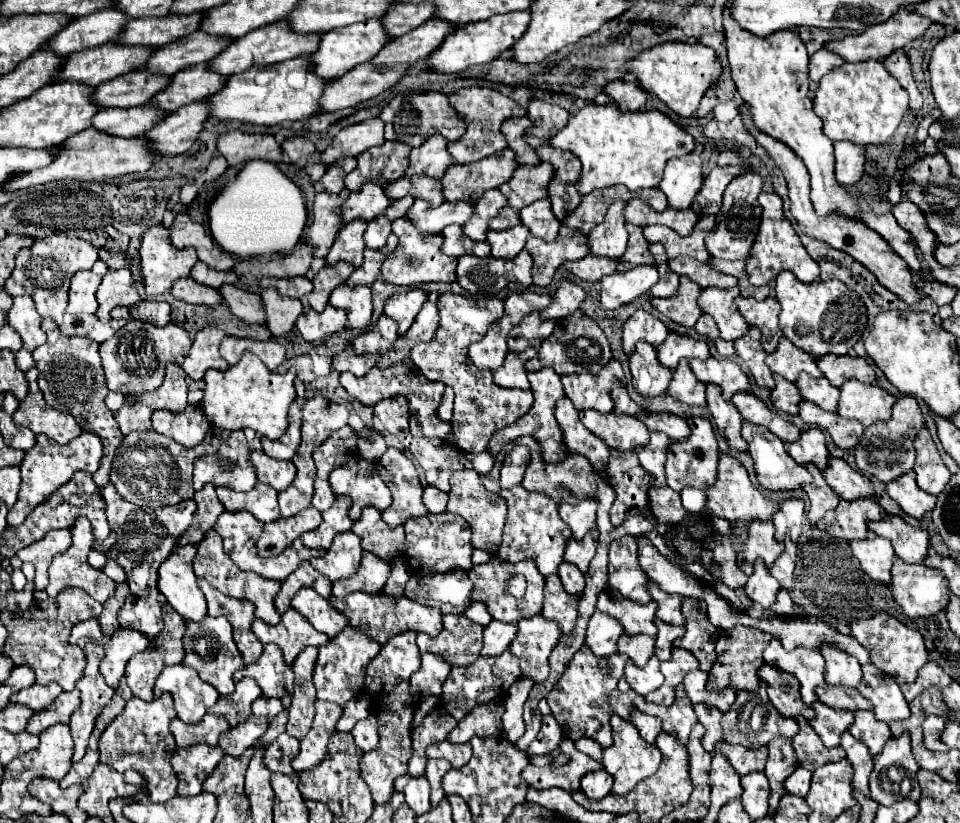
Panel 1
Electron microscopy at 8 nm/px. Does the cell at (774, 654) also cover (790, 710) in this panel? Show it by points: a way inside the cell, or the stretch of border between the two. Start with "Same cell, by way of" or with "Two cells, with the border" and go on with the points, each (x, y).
Two cells, with the border (765, 663), (796, 676), (800, 681), (801, 699), (805, 705)

